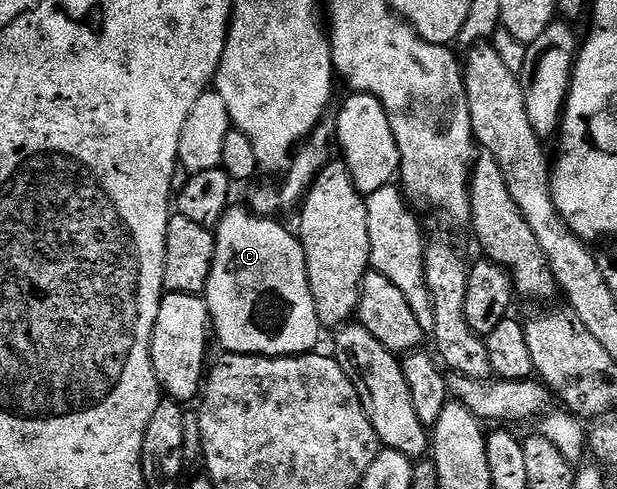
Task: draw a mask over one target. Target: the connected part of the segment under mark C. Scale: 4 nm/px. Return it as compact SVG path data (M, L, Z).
M236 205L229 206L224 216L220 218L220 224L214 229L216 237L214 261L212 262L210 277L206 281L206 289L202 298L208 305L208 317L211 326L214 328L215 342L217 339L224 346L223 350L233 355L266 355L269 359L281 359L287 355L307 355L315 352L317 350L316 342L320 339L320 331L322 332L322 317L317 313L316 306L314 305L314 297L310 293L304 246L301 245L299 238L293 232L291 235L282 224L276 223L280 221L273 221L268 217L259 217L249 210L247 206L244 207L236 207Z

